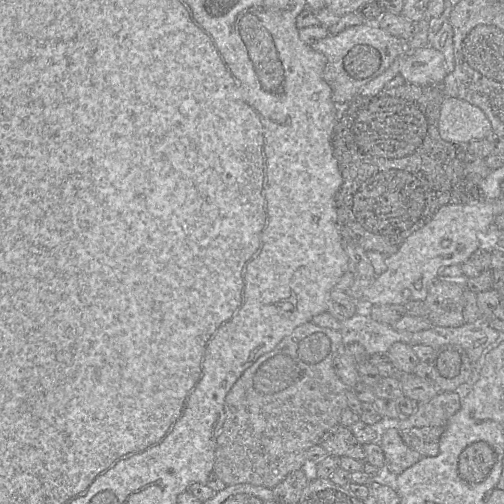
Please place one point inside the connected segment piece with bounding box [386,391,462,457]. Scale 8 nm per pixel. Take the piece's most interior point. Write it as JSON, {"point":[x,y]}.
{"point":[421,431]}

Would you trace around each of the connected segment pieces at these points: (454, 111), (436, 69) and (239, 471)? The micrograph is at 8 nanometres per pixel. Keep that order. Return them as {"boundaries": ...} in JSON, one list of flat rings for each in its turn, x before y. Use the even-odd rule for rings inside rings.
{"boundaries":[[[446,97,442,103,438,130,447,142,469,144,486,139,493,132,484,112,467,101]],[[430,46,415,50,401,57,399,75,409,84,441,86,447,75,445,58]],[[307,322,296,327,293,332,283,338,273,350,260,356,237,379,224,400,223,408,225,420,217,438,213,466,213,472,225,483,226,486,248,483,272,489,284,480,289,473,300,469,306,469,308,467,306,462,306,451,315,445,319,445,323,434,331,427,340,424,341,415,343,411,348,408,347,395,351,390,340,380,333,368,333,360,341,345,343,345,343,343,339,330,320,327,311,322]]]}

